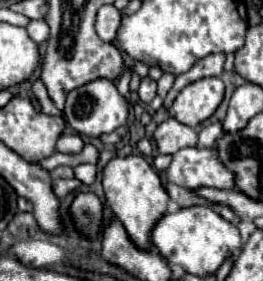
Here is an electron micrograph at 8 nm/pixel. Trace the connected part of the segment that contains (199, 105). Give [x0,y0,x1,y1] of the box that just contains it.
[172,77,224,127]

